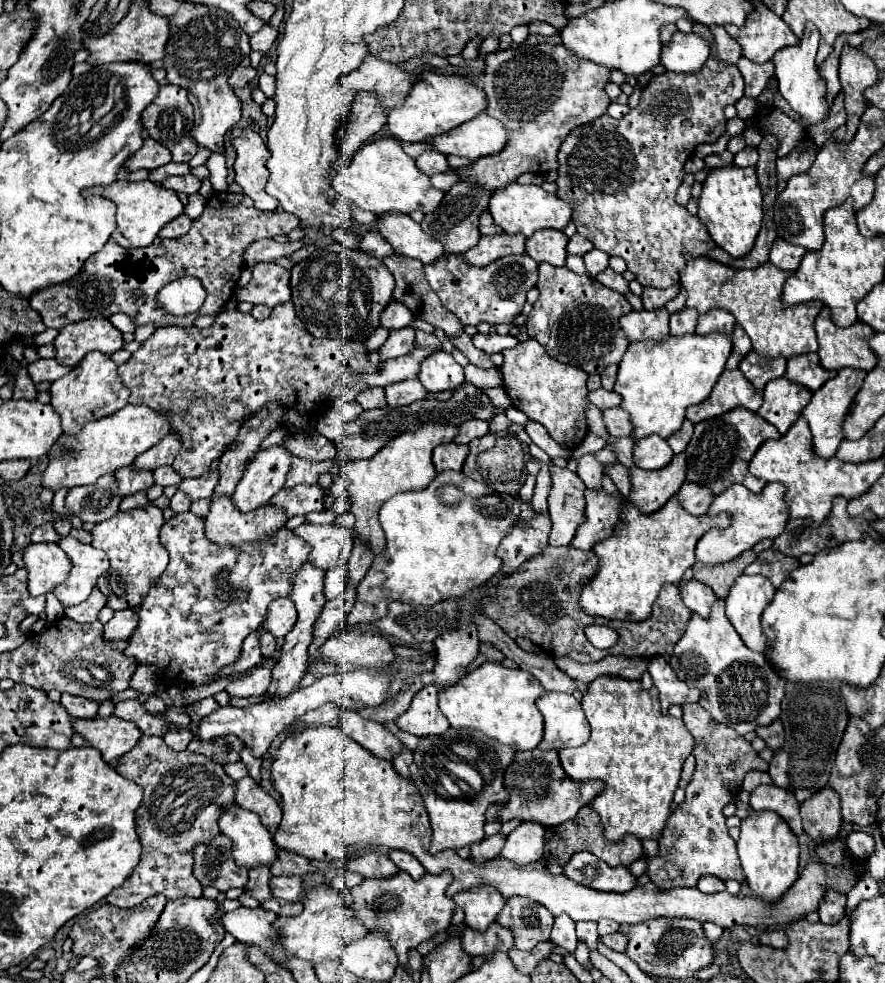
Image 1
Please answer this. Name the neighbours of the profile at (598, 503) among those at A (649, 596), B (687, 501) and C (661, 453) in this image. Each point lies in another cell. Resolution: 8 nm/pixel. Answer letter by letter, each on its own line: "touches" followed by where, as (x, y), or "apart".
A: touches (613, 528)
B: apart
C: apart

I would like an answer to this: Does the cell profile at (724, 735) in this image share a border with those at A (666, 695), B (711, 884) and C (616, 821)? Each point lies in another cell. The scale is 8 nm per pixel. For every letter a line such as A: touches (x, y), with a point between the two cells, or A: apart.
A: touches (690, 703)
B: touches (711, 874)
C: touches (688, 729)

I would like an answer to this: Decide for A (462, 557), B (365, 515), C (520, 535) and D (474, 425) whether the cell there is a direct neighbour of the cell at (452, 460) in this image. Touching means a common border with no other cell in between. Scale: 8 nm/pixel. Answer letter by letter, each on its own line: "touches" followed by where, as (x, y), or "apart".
A: touches (450, 470)
B: touches (432, 453)
C: apart
D: touches (460, 443)

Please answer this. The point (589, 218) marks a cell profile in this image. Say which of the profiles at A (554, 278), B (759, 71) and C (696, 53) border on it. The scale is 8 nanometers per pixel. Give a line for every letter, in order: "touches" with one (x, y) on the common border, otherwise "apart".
A: apart
B: touches (742, 78)
C: touches (704, 61)

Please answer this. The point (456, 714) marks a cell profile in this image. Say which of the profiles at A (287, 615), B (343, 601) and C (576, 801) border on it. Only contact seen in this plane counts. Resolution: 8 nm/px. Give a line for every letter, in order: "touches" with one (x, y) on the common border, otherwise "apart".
A: apart
B: apart
C: touches (527, 749)

